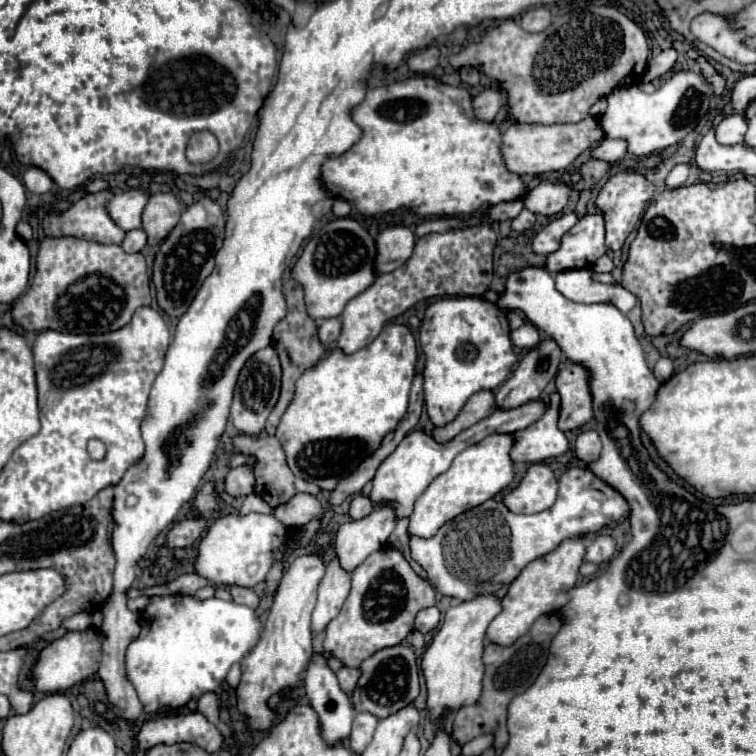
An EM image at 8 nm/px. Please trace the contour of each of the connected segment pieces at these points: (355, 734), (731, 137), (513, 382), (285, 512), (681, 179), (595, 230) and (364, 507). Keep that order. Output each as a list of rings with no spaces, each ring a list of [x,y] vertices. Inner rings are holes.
[[[357,713],[353,721],[353,731],[349,737],[349,749],[353,753],[363,753],[363,749],[369,745],[373,733],[377,727],[377,717],[371,713]]]
[[[727,115],[715,127],[715,137],[721,145],[743,143],[745,133],[747,133],[747,123],[745,123],[743,115]]]
[[[553,339],[543,341],[539,347],[531,349],[513,371],[511,379],[505,381],[495,391],[495,403],[499,409],[515,409],[527,401],[539,397],[549,381],[559,371],[561,349]]]
[[[299,493],[295,495],[289,503],[285,505],[279,505],[273,515],[283,521],[285,527],[291,527],[291,529],[299,529],[303,527],[305,523],[309,523],[313,517],[317,517],[319,513],[323,511],[323,505],[319,503],[319,499],[315,495],[305,495],[305,493]]]
[[[675,165],[675,169],[669,173],[669,187],[671,189],[681,187],[685,183],[687,175],[689,175],[689,167],[687,165]]]
[[[585,215],[563,235],[559,249],[547,255],[547,271],[559,273],[567,269],[589,269],[595,259],[605,253],[603,215]]]
[[[353,497],[351,509],[349,509],[351,519],[363,519],[371,511],[373,511],[373,503],[369,501],[369,497]]]

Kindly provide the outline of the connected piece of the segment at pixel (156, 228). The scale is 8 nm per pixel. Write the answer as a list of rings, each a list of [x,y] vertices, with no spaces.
[[[151,193],[149,201],[143,209],[143,231],[149,237],[149,245],[159,245],[171,233],[171,229],[177,225],[179,217],[181,217],[181,205],[171,193]]]

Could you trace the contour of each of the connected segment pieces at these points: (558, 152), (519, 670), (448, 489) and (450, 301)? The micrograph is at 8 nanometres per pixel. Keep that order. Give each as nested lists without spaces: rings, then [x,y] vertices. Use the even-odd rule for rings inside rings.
[[[585,117],[579,123],[565,125],[537,125],[537,123],[511,123],[501,139],[501,153],[507,169],[521,175],[541,175],[549,171],[567,169],[577,155],[593,149],[603,141],[601,125],[595,117]]]
[[[557,613],[551,615],[543,615],[539,617],[531,629],[519,637],[519,641],[515,641],[509,647],[501,647],[501,645],[493,645],[493,643],[485,643],[485,651],[483,651],[483,663],[485,663],[485,677],[483,677],[483,693],[479,697],[479,701],[475,705],[463,707],[457,711],[455,721],[453,721],[453,731],[451,731],[451,739],[457,741],[459,745],[465,745],[467,741],[479,737],[481,733],[491,733],[493,735],[493,747],[495,749],[503,749],[507,745],[507,705],[509,701],[523,693],[527,687],[533,685],[533,681],[537,679],[539,671],[543,669],[547,655],[549,655],[549,643],[551,639],[557,635],[557,631],[561,629],[561,619]]]
[[[489,435],[483,441],[463,449],[455,457],[451,467],[439,477],[435,477],[431,485],[423,491],[423,495],[415,501],[415,509],[409,515],[407,533],[411,537],[417,535],[429,539],[453,517],[485,503],[487,499],[495,497],[499,491],[503,491],[513,481],[513,461],[509,457],[511,445],[513,445],[511,435]]]
[[[447,297],[429,305],[421,323],[419,343],[425,353],[425,407],[437,427],[453,421],[473,393],[497,389],[517,361],[505,313],[483,297]]]

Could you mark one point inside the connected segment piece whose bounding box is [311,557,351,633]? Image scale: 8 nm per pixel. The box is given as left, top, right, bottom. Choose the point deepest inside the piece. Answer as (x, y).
(334, 588)

